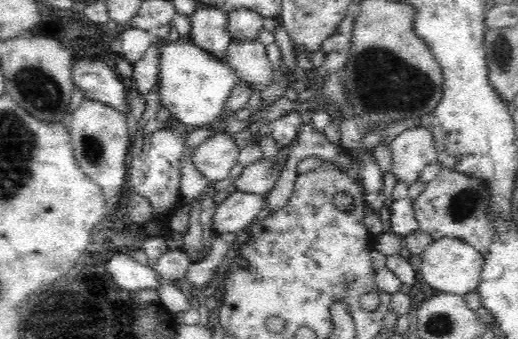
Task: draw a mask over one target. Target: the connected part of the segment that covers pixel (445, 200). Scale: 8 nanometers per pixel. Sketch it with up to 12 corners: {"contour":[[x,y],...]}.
{"contour":[[443,167],[414,200],[418,229],[474,246],[495,238],[486,182]]}

